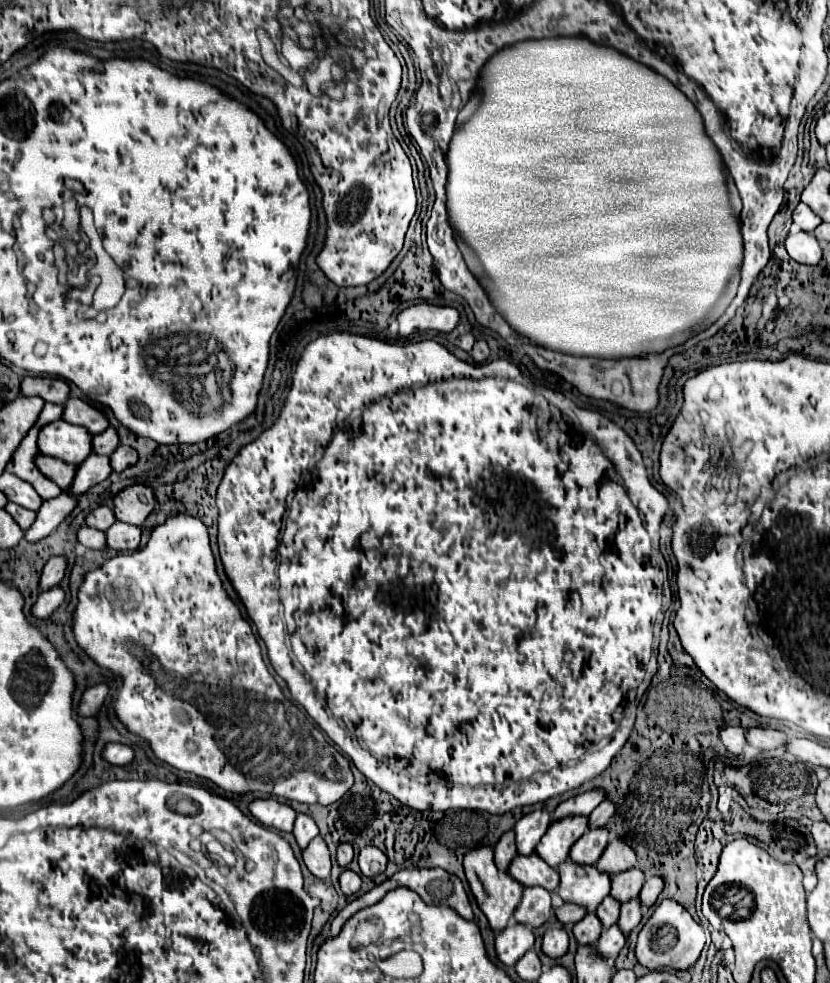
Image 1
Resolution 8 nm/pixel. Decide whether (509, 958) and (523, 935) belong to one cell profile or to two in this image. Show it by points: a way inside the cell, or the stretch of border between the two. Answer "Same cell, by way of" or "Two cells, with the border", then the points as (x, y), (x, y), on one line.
Same cell, by way of (513, 955)

